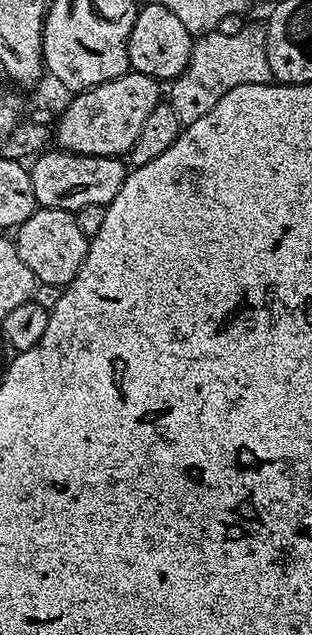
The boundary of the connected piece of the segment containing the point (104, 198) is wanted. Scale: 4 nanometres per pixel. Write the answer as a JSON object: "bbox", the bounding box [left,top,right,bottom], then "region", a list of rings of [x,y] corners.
{"bbox":[28,150,129,214],"region":[[[45,150],[28,168],[36,203],[41,208],[57,208],[73,214],[82,206],[107,206],[118,190],[122,190],[122,182],[129,174],[124,162],[119,156],[83,156],[77,152]]]}

